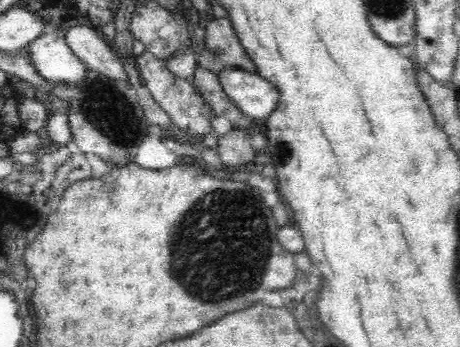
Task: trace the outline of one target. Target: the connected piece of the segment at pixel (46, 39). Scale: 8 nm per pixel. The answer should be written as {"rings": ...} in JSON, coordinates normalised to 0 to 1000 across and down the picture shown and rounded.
{"rings":[[[122,75],[111,78],[61,133],[61,144],[65,144],[65,156],[70,156],[70,179],[74,179],[78,202],[83,202],[83,207],[96,219],[96,228],[102,228],[115,248],[122,242],[174,245],[183,236],[183,228],[191,222],[191,205],[196,199],[165,161],[161,144],[148,133],[141,112],[141,89],[126,98],[124,86],[126,81],[122,81]]]}

